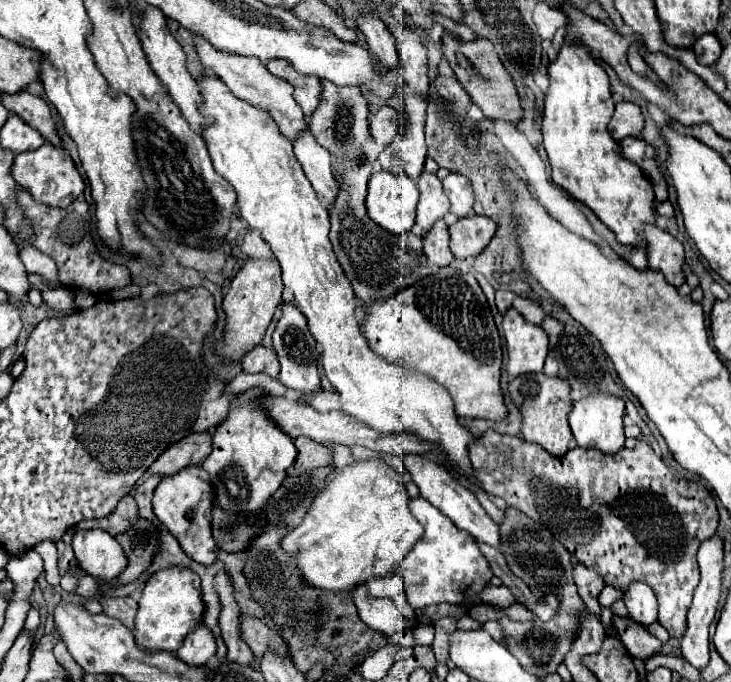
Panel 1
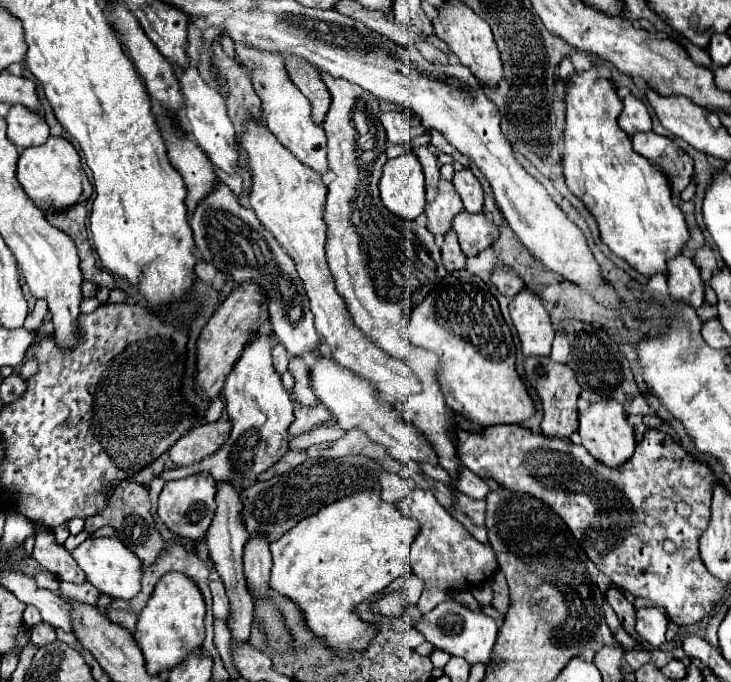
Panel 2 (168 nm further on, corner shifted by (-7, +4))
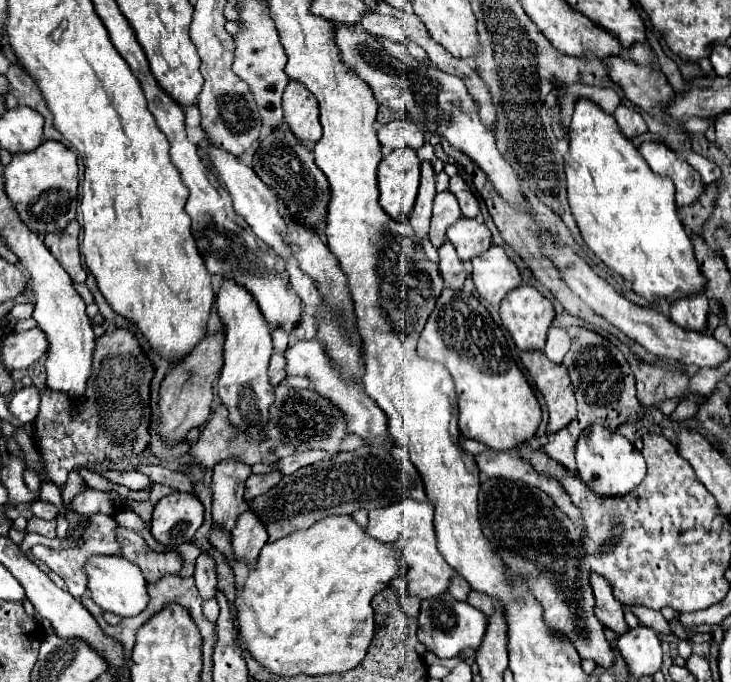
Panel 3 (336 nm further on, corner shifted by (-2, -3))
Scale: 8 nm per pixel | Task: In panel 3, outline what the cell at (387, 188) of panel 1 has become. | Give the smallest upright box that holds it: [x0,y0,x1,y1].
[378,147,420,221]

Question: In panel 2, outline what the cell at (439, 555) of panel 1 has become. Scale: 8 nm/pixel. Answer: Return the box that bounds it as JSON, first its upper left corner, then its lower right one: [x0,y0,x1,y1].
[399,488,495,588]

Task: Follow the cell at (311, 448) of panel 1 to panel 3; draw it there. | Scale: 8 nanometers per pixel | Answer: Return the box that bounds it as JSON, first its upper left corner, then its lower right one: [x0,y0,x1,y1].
[244,471,282,503]

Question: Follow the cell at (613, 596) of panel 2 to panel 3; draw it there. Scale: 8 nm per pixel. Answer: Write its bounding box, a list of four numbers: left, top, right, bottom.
[590,573,628,635]

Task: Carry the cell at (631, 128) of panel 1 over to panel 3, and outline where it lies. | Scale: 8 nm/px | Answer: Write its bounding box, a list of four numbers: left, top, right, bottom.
[614,105,648,139]

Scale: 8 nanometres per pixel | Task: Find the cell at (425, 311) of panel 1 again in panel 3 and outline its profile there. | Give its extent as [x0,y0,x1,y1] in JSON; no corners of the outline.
[418,291,542,451]

